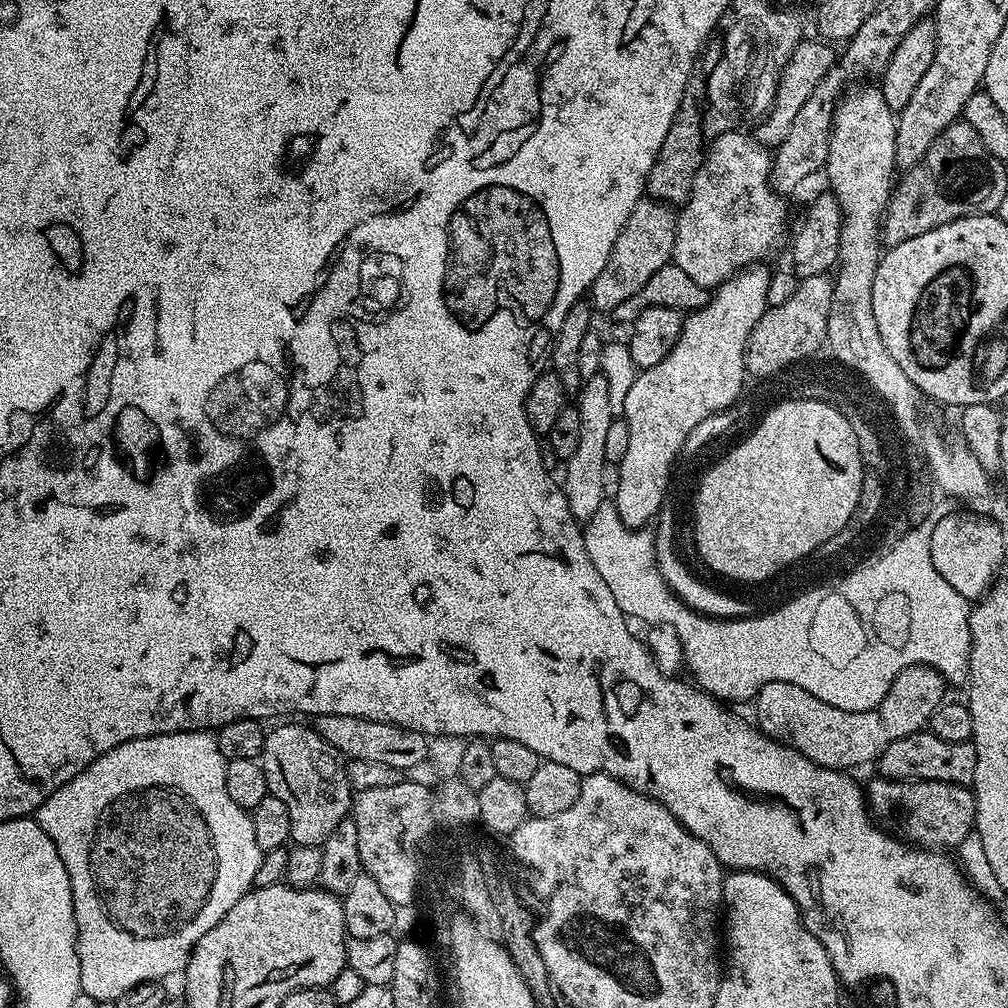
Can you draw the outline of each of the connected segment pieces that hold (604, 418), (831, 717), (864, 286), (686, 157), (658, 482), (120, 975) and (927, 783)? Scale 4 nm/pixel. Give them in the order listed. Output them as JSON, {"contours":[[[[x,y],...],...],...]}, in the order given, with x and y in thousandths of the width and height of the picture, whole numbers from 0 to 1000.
{"contours":[[[[598,372],[582,374],[570,393],[569,403],[573,407],[574,420],[573,446],[569,446],[569,450],[565,450],[565,454],[559,461],[558,483],[567,513],[573,518],[581,518],[601,498],[599,492],[599,464],[601,465],[603,460],[601,431],[609,414],[605,407],[605,385]]],[[[908,659],[883,681],[879,692],[871,696],[869,702],[862,706],[844,706],[831,704],[831,700],[823,700],[808,692],[796,681],[788,681],[784,677],[764,677],[756,681],[756,685],[748,692],[750,698],[750,714],[755,726],[768,734],[792,744],[800,752],[804,752],[816,762],[846,764],[852,758],[868,755],[891,732],[899,732],[899,728],[914,725],[920,719],[923,708],[938,693],[938,676],[927,663],[919,663]]],[[[846,86],[840,93],[834,94],[829,111],[825,115],[825,132],[823,133],[823,149],[821,150],[821,183],[826,194],[829,195],[833,211],[837,217],[835,232],[833,233],[833,256],[831,269],[827,274],[825,287],[825,299],[823,300],[823,312],[821,313],[824,324],[825,341],[828,341],[832,353],[847,361],[849,365],[856,366],[866,381],[889,400],[889,405],[898,413],[905,412],[905,408],[911,405],[911,390],[907,379],[895,371],[895,363],[883,355],[883,347],[875,343],[875,331],[871,331],[871,319],[867,319],[867,272],[873,263],[875,253],[875,219],[877,209],[881,207],[881,198],[885,194],[887,180],[891,175],[889,166],[889,120],[890,112],[879,105],[879,97],[875,97],[872,86],[849,87]]],[[[691,65],[687,68],[681,81],[681,89],[677,89],[677,101],[673,101],[673,113],[669,113],[669,121],[665,121],[665,129],[661,129],[661,137],[657,141],[657,149],[653,149],[653,157],[649,157],[641,188],[642,193],[648,198],[678,203],[685,196],[692,169],[698,164],[698,109],[702,97],[702,77],[696,67]]],[[[757,261],[746,262],[743,266],[735,266],[723,278],[717,278],[705,291],[706,294],[691,310],[679,313],[677,331],[673,339],[669,339],[669,347],[653,359],[653,363],[638,366],[621,392],[621,403],[617,416],[625,423],[625,439],[621,446],[621,454],[613,461],[615,468],[611,472],[611,493],[609,499],[617,518],[623,524],[639,524],[646,521],[655,510],[658,502],[657,489],[659,483],[659,467],[663,465],[663,456],[675,444],[675,437],[679,437],[679,429],[684,429],[687,421],[690,422],[696,415],[713,409],[719,409],[729,402],[739,387],[738,352],[744,331],[756,315],[756,312],[764,305],[762,289],[766,286],[766,274],[758,267]]],[[[209,725],[170,726],[137,732],[121,736],[121,740],[113,740],[101,748],[89,760],[82,762],[72,774],[54,784],[54,788],[50,788],[50,792],[46,792],[46,796],[42,796],[42,800],[36,803],[34,813],[40,816],[42,823],[46,823],[46,827],[50,827],[54,839],[58,839],[65,867],[69,867],[75,912],[75,941],[79,955],[79,983],[82,987],[95,993],[114,993],[133,978],[162,973],[162,968],[171,968],[174,964],[175,967],[182,965],[196,931],[200,931],[204,923],[212,923],[228,899],[232,899],[236,891],[250,884],[260,846],[256,831],[252,831],[252,815],[247,803],[236,800],[236,796],[231,796],[228,787],[224,785],[225,759],[226,755],[220,744],[216,744],[216,736]]],[[[868,773],[862,776],[861,782],[859,778],[862,807],[902,838],[922,843],[944,843],[940,841],[950,840],[959,829],[965,828],[968,791],[963,781],[930,774]]]]}

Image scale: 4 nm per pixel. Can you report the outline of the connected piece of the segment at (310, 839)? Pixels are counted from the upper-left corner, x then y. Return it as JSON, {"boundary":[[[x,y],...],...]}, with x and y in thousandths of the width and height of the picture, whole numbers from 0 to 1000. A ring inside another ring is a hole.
{"boundary":[[[278,716],[262,731],[258,759],[264,768],[264,780],[272,792],[280,792],[288,804],[290,837],[317,841],[327,831],[335,815],[346,813],[351,783],[345,775],[342,755],[313,727],[313,721]]]}

